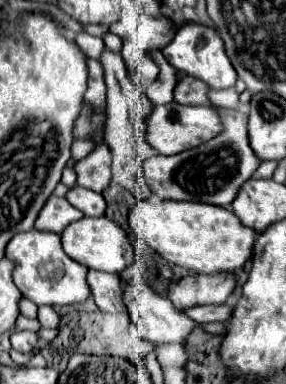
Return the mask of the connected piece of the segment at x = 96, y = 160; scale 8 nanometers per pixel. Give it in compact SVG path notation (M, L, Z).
M95 145L89 157L83 157L75 163L77 185L101 193L111 181L111 151L107 145Z

